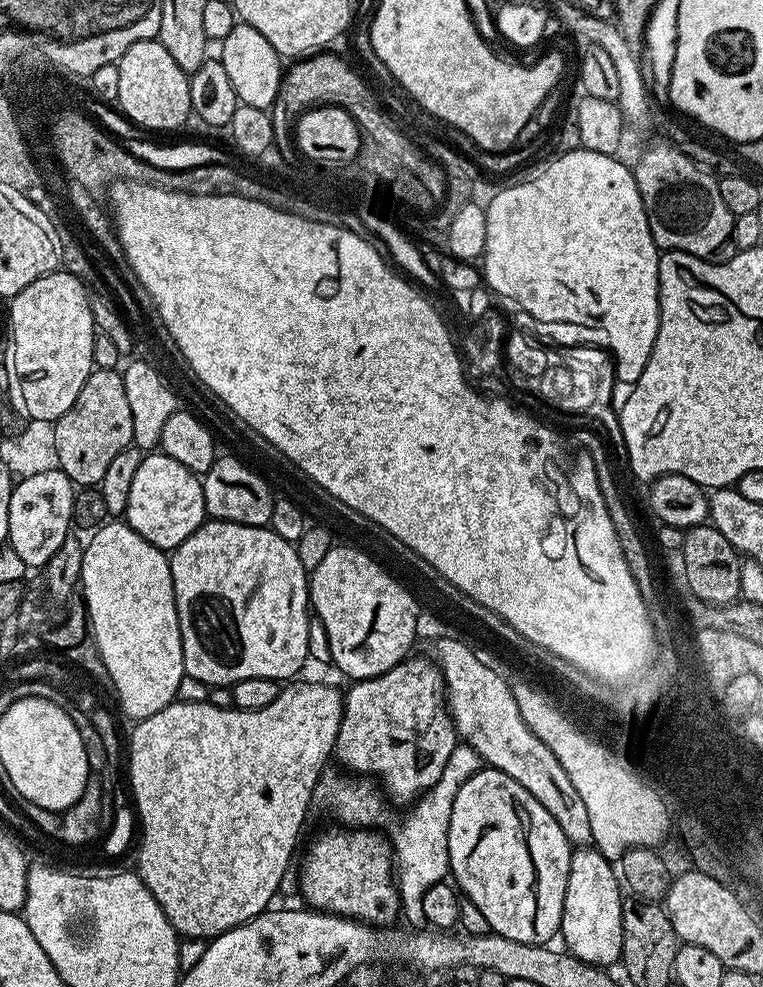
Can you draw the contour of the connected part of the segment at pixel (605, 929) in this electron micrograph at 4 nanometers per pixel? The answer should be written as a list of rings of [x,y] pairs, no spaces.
[[[580,846],[573,851],[559,935],[562,939],[564,938],[563,947],[580,959],[583,964],[612,966],[608,964],[616,964],[621,959],[622,912],[625,901],[622,897],[620,898],[620,892],[622,893],[622,884],[618,879],[618,872],[613,861],[607,860],[592,846]]]

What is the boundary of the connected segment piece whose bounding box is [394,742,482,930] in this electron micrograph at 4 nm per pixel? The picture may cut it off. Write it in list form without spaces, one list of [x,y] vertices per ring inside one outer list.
[[[460,742],[446,766],[442,776],[411,805],[412,808],[404,816],[400,829],[396,832],[394,840],[394,879],[396,893],[400,895],[400,910],[403,919],[408,919],[413,929],[420,930],[425,927],[422,914],[422,898],[430,886],[445,883],[449,879],[448,864],[448,827],[450,826],[450,810],[454,806],[454,798],[458,798],[458,790],[482,767],[479,754]]]

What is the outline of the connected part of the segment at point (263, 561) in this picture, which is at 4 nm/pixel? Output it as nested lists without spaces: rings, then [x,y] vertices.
[[[208,518],[186,542],[171,549],[168,565],[187,676],[209,686],[231,686],[242,678],[288,682],[299,673],[309,655],[310,576],[298,558],[293,541],[282,538],[268,526],[259,528]]]

